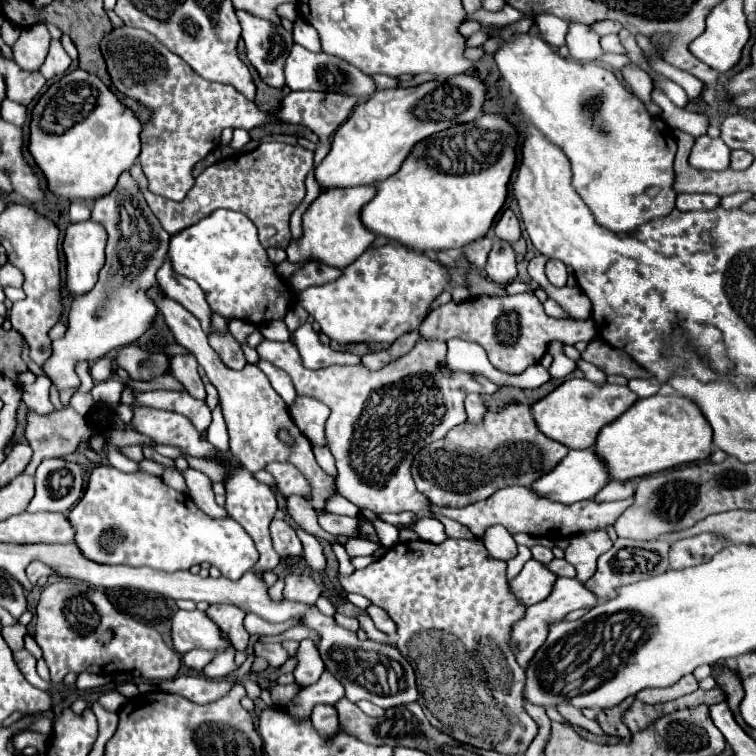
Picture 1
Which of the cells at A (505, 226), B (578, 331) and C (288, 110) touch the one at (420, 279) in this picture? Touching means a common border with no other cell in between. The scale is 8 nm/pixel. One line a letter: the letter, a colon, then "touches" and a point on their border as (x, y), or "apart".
A: apart
B: touches (421, 322)
C: apart

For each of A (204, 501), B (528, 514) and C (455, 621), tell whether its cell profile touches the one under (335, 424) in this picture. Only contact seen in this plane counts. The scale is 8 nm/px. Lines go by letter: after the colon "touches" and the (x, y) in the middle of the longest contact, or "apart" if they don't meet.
A: apart
B: touches (454, 520)
C: touches (463, 538)

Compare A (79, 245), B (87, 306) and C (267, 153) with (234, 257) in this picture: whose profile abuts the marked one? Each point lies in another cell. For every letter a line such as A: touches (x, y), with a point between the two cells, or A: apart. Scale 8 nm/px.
A: apart
B: touches (168, 247)
C: touches (231, 210)

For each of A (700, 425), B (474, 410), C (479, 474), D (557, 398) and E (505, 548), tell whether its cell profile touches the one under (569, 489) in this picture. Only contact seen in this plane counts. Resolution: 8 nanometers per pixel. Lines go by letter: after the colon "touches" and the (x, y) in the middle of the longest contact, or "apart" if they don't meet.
A: touches (604, 461)
B: apart
C: touches (551, 469)
D: touches (582, 448)
E: apart

